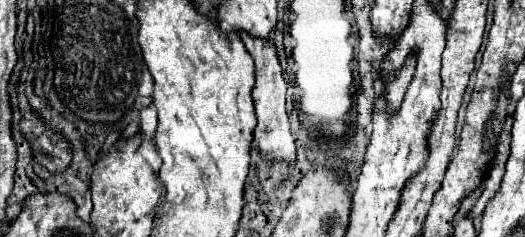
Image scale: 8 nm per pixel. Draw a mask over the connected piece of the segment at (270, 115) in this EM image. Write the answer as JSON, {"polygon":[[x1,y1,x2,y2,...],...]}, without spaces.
{"polygon":[[249,32,241,34,241,40,245,42,247,50,251,52,255,60,255,76,257,82,253,86,253,102,255,102,255,112,257,112,257,128,255,128,255,146,259,152,271,160,287,160,293,164,295,160,295,140,291,136,291,126,289,126,289,114,285,110,285,78,283,70,277,58,275,44,271,40,261,40,257,36,251,36]]}

